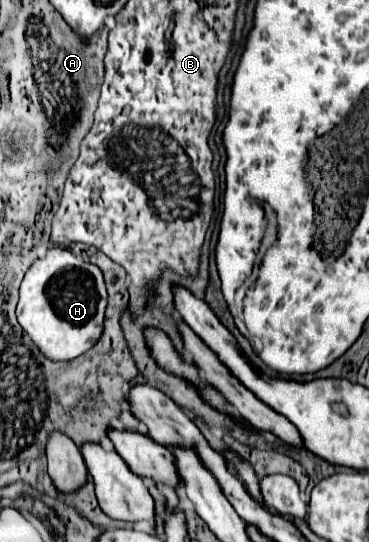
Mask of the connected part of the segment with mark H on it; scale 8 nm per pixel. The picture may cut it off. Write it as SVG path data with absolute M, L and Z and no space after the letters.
M53 246L45 258L31 264L21 282L17 322L49 360L73 360L101 338L107 298L103 272L95 264L77 260L67 248Z

